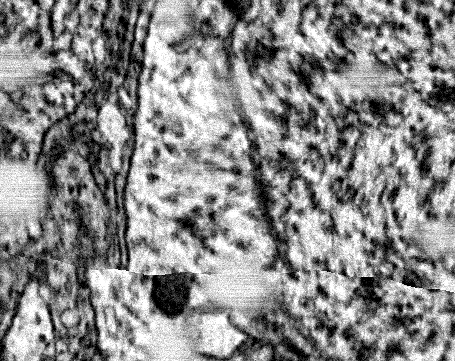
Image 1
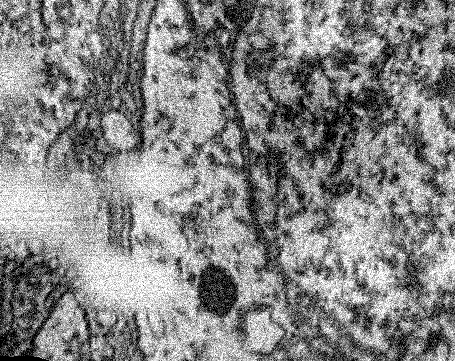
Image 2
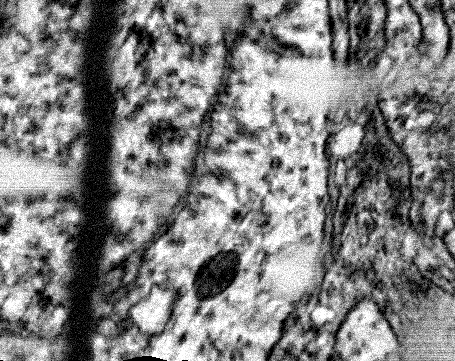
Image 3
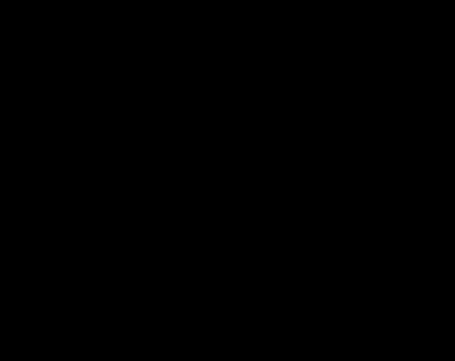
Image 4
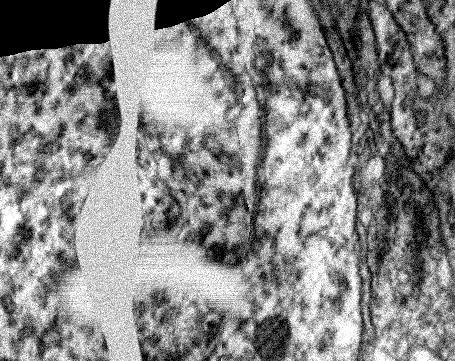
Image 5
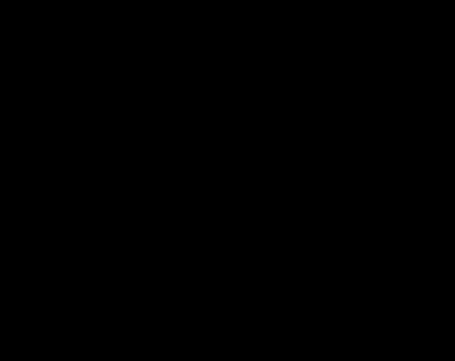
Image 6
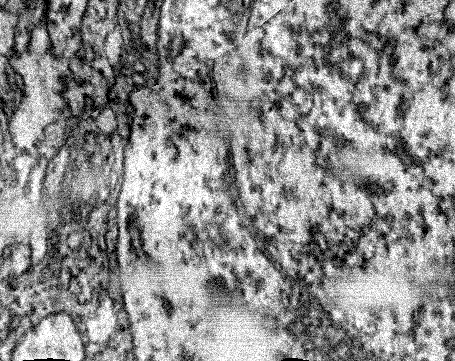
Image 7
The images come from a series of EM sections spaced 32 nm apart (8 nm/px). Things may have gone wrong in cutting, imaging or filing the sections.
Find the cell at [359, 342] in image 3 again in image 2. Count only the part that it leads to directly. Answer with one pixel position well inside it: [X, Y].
[56, 349]

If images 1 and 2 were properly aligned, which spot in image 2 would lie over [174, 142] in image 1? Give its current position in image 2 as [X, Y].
[181, 139]

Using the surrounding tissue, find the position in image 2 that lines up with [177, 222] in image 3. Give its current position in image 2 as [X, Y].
[264, 253]

